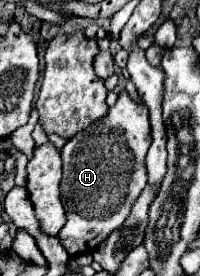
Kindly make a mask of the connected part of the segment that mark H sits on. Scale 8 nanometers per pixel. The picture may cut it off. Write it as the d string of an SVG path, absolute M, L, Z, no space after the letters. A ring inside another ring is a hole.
M127 90L119 92L119 100L109 108L107 116L87 126L83 132L75 134L67 140L61 150L63 156L63 182L61 182L61 198L67 212L67 222L59 232L63 238L63 246L67 246L69 254L87 254L99 246L113 230L123 226L127 216L131 214L131 206L147 184L147 166L145 154L151 144L151 126L149 126L149 108L143 102L137 102L129 96Z

